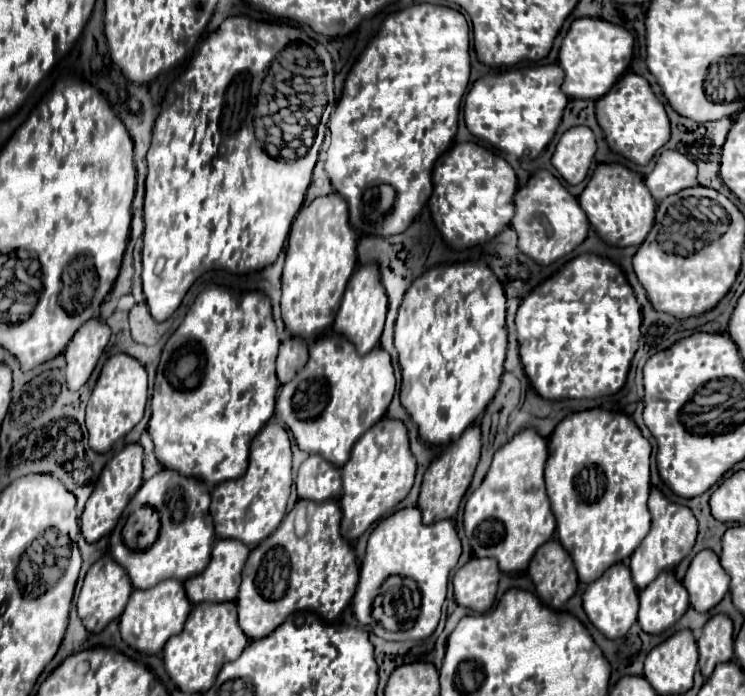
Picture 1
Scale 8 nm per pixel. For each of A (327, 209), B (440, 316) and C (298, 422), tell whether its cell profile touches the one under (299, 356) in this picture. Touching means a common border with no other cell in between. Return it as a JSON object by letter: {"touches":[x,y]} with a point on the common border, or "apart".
{"A":{"touches":[301,338]},"B":"apart","C":{"touches":[299,368]}}

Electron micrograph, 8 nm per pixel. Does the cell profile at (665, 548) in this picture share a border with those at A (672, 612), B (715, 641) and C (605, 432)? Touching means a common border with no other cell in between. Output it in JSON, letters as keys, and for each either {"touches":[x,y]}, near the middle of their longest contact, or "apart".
{"A":{"touches":[655,578]},"B":"apart","C":{"touches":[649,526]}}

